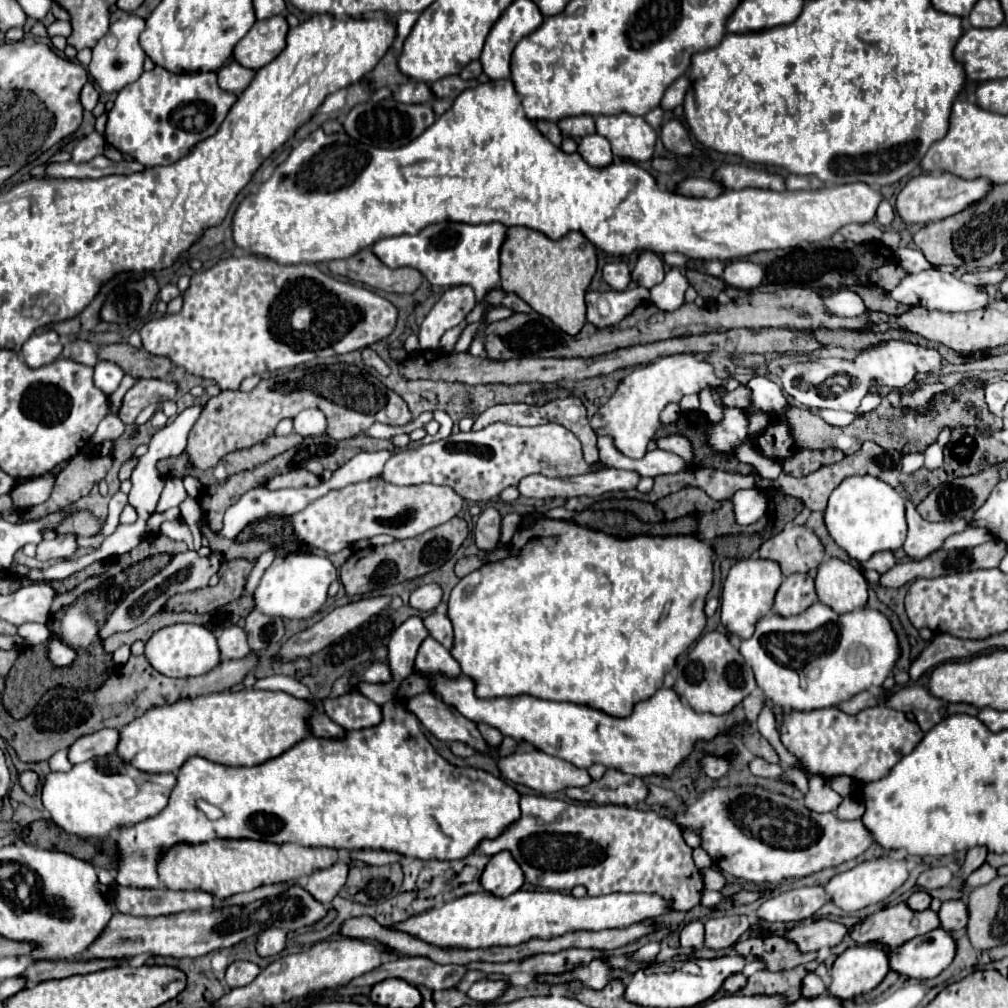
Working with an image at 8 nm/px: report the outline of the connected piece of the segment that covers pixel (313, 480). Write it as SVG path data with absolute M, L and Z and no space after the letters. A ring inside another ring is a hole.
M293 469L285 475L273 477L265 487L267 489L283 489L283 487L315 487L321 483L321 477L309 473L307 469Z

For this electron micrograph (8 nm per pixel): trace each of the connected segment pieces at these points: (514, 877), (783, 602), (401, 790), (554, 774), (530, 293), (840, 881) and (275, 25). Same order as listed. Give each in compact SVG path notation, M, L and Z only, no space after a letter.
M501 851L493 855L489 865L485 867L485 873L481 875L483 889L497 897L507 897L519 891L523 883L525 883L525 873L509 851Z
M793 573L783 579L773 609L775 613L781 613L785 617L801 613L801 609L807 609L817 601L813 579L807 573Z
M389 701L383 705L383 721L379 725L369 727L369 729L359 729L359 731L347 731L347 737L343 741L307 737L301 743L297 743L295 747L291 747L289 751L285 751L283 755L269 759L257 767L225 767L225 765L207 761L203 757L189 757L181 765L181 769L177 771L177 783L169 795L167 807L161 813L157 813L155 817L149 817L141 823L119 827L119 839L115 841L117 855L119 855L119 865L117 865L117 875L121 879L119 885L135 887L135 889L157 889L161 883L159 875L157 875L161 855L177 843L201 843L201 837L197 837L197 817L203 817L203 815L197 813L197 809L193 809L197 799L203 799L203 801L207 801L223 811L221 819L211 821L211 827L213 827L217 839L257 839L257 841L271 841L271 843L295 841L303 847L333 847L333 849L385 849L385 851L397 851L405 857L415 857L415 859L437 857L441 861L445 861L445 859L449 861L453 857L465 857L465 853L471 853L477 847L477 841L481 841L481 837L497 837L497 833L501 833L501 829L505 829L505 825L511 825L513 821L517 821L517 797L519 797L519 793L511 785L507 785L499 777L493 777L487 771L473 769L473 767L455 767L455 765L447 763L441 755L435 753L431 743L425 739L417 717L413 717L401 703Z
M521 749L509 757L501 757L499 759L499 771L505 779L513 781L513 783L519 783L519 785L525 785L537 793L555 793L555 791L563 791L567 787L585 787L591 783L591 777L585 769L579 769L571 763L563 763L563 759L559 757L553 757L553 755L547 755L539 749Z
M509 227L501 245L501 287L517 293L533 311L549 317L565 333L579 333L585 325L585 289L595 269L595 247L577 231L555 241L529 227Z
M881 857L881 859L875 859L875 861L863 861L863 863L855 865L853 869L831 877L831 881L825 885L825 891L831 895L831 901L839 909L843 909L847 913L853 913L853 911L865 909L869 905L875 905L875 903L887 899L893 891L897 891L907 881L907 875L909 873L907 873L905 861L897 861L897 859L891 859L891 857Z
M285 15L255 21L249 33L237 43L233 57L247 69L261 69L271 63L283 49L285 37L289 33L289 23Z

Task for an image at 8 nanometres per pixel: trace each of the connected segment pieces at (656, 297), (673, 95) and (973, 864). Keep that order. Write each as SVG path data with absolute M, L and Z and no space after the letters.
M669 269L665 273L665 279L649 289L651 303L657 305L663 311L673 311L683 305L685 289L689 287L687 279L679 273L679 269Z
M679 77L677 81L673 81L673 85L669 85L669 89L665 91L665 95L661 99L661 109L669 111L669 109L675 109L677 105L681 105L687 89L689 89L687 77Z
M973 847L973 849L967 851L965 863L961 865L961 869L959 869L959 873L957 873L959 885L961 885L961 881L963 881L969 873L973 873L975 869L979 869L979 867L985 863L985 857L987 857L987 849L985 849L985 847Z

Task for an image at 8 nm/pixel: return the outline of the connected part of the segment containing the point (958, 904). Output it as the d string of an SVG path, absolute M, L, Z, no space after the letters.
M951 899L945 901L939 909L939 919L941 919L941 927L949 933L953 931L961 931L967 927L969 921L969 909L967 903L961 899Z

